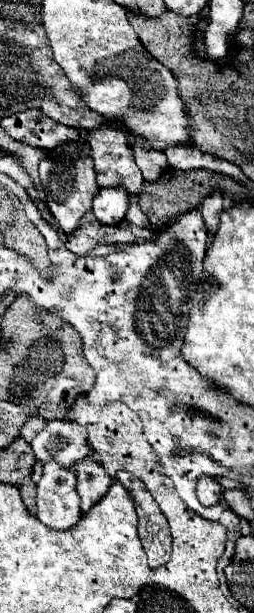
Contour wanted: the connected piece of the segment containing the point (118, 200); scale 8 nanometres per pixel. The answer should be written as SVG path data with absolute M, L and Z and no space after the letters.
M101 188L93 200L93 214L97 222L117 226L127 212L129 196L123 188Z

